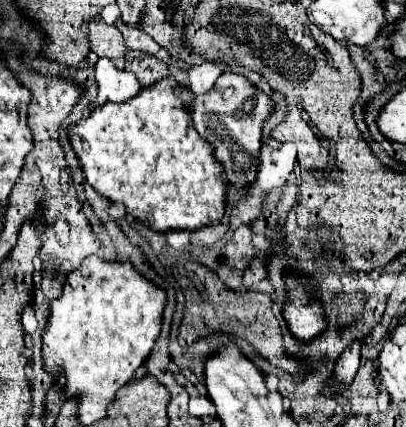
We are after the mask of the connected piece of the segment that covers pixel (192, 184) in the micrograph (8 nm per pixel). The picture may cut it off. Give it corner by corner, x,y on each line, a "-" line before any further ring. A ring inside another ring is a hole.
163,78
149,88
143,88
127,102
105,102
103,106
97,106
87,120
75,122
69,128
69,140
79,156
85,180
95,188
95,192
111,202
125,204
129,214
157,232
193,232
219,222
225,214
227,174
215,160
213,146
197,134
189,118
189,104
193,98
193,92
181,86
175,78

